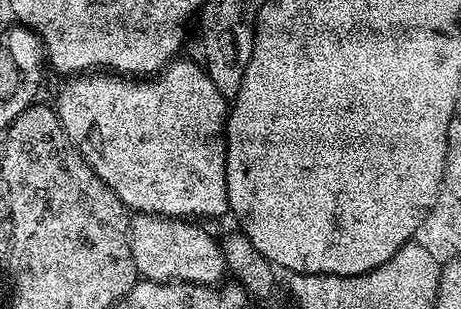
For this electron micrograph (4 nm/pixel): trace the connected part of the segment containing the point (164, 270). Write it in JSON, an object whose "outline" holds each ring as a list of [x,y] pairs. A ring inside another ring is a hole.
{"outline":[[[149,212],[134,215],[129,221],[129,241],[131,258],[135,258],[137,275],[143,280],[157,280],[161,284],[180,282],[182,284],[207,284],[217,286],[226,279],[227,269],[221,253],[221,245],[209,232],[200,228],[200,223],[185,218],[166,218],[153,216]]]}

